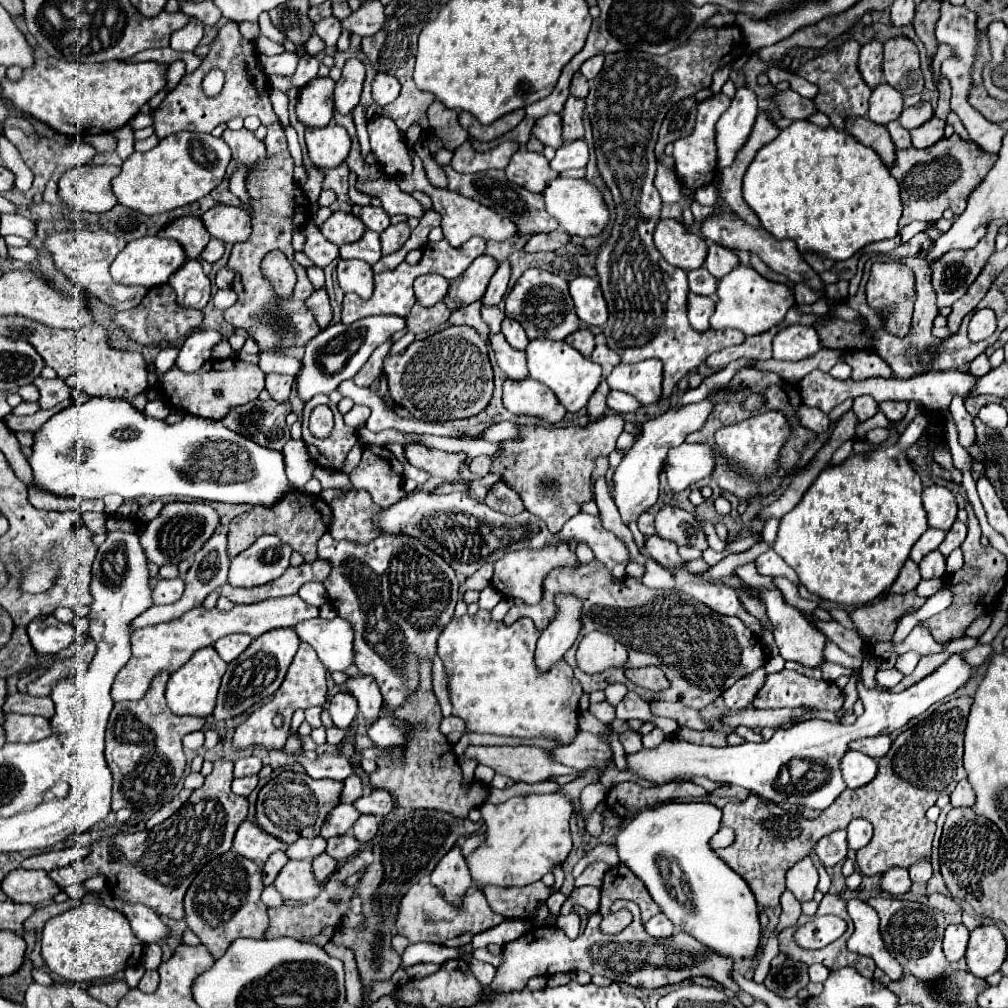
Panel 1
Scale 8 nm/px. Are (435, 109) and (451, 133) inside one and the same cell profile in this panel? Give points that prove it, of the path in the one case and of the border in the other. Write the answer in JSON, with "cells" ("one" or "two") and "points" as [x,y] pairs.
{"cells":"one","points":[[443,121]]}

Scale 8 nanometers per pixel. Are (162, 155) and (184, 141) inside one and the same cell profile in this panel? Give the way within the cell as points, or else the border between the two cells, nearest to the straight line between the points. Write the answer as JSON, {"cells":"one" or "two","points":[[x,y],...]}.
{"cells":"one","points":[[169,155]]}

